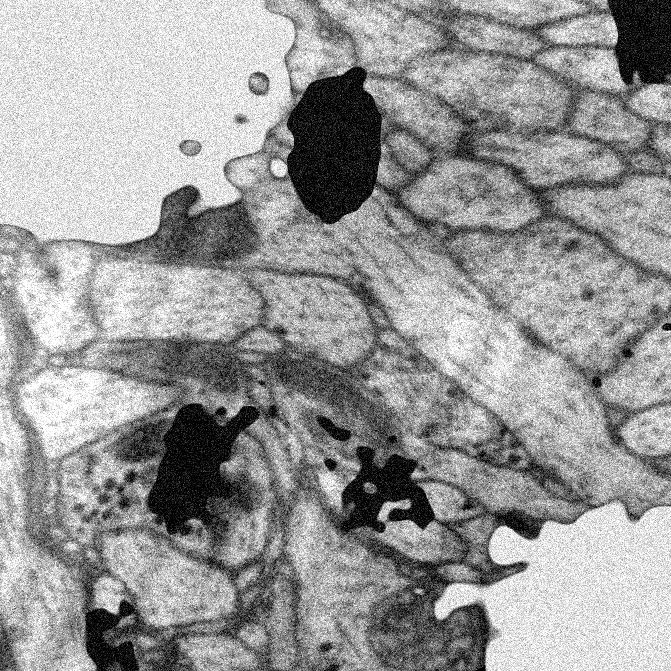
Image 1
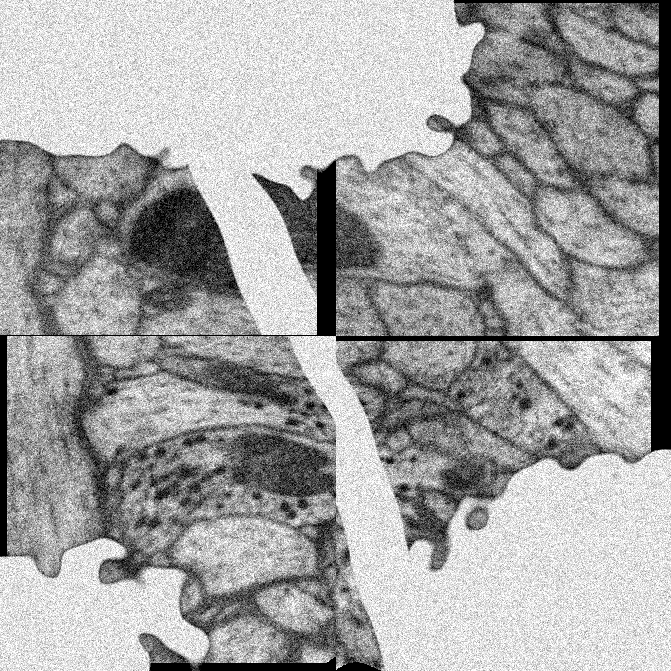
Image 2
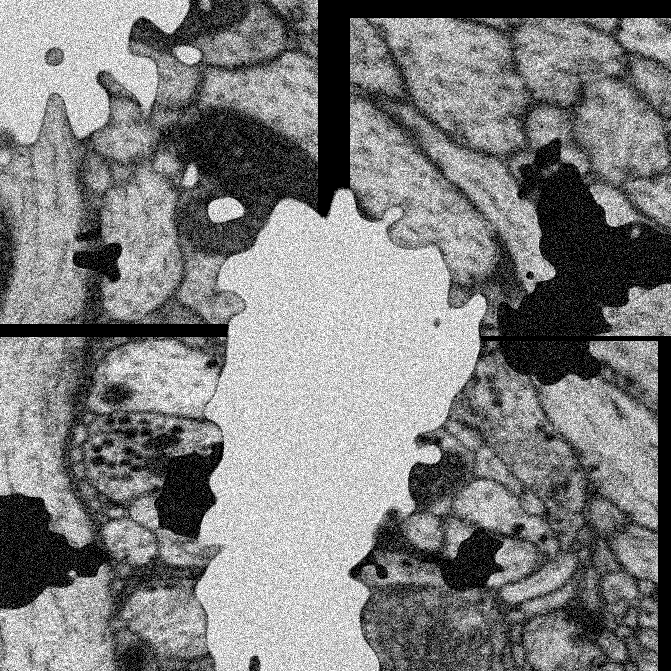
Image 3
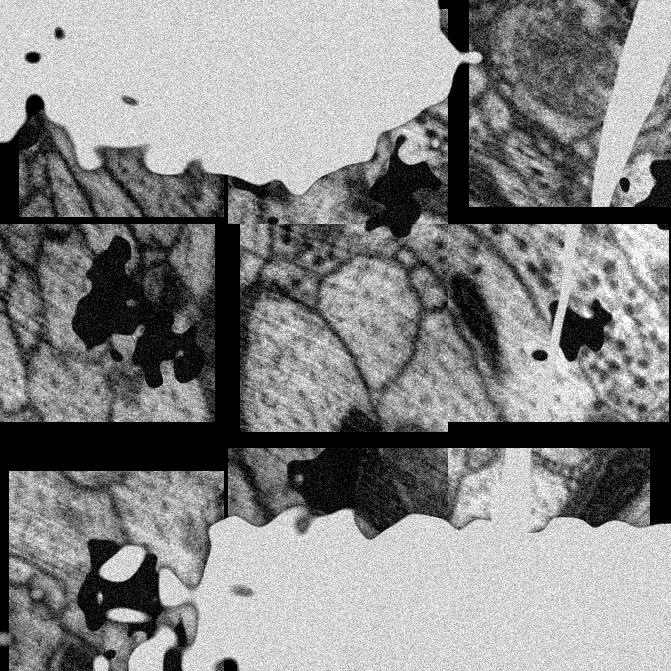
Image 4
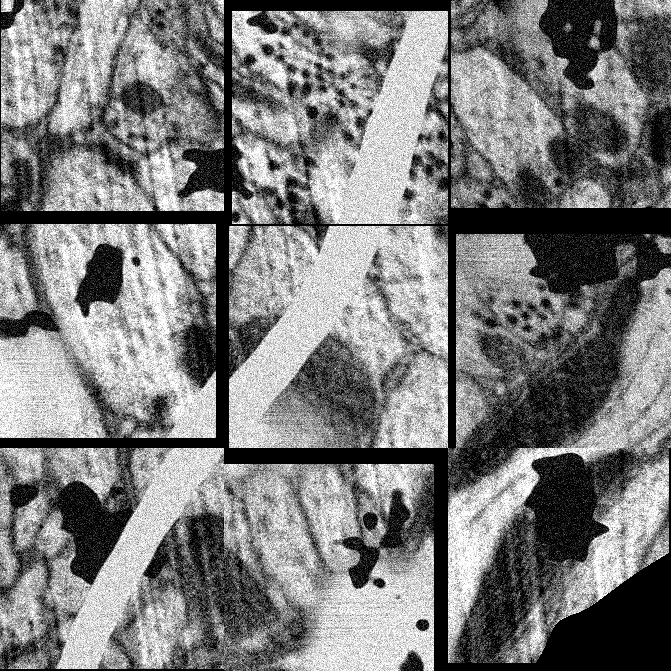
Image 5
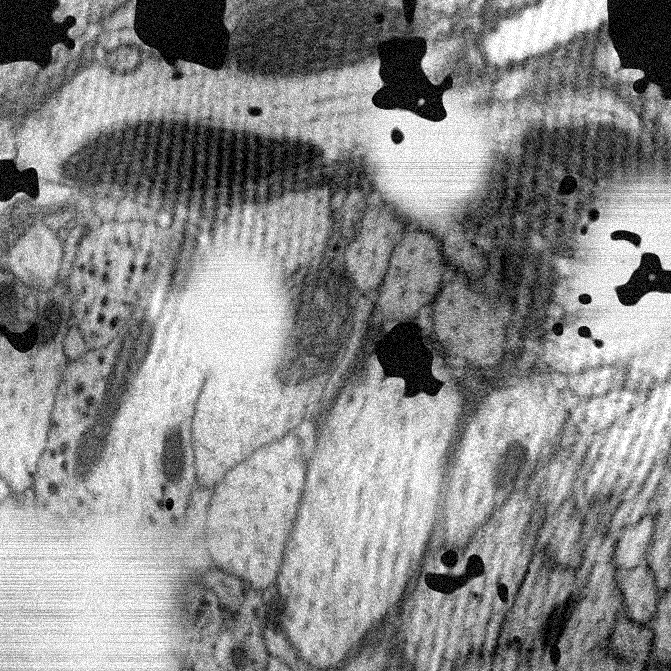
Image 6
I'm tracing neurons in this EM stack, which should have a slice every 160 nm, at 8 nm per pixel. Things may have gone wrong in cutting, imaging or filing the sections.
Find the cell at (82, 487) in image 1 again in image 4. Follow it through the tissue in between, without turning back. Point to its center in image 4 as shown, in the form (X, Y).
(627, 345)

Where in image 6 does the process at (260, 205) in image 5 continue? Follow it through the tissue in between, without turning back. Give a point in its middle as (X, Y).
(196, 508)

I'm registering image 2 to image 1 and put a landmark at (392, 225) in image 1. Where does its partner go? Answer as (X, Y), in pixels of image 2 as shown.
(487, 228)

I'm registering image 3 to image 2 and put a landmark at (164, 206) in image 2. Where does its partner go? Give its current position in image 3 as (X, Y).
(190, 107)

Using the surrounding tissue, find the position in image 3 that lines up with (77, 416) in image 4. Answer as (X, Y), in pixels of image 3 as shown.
(583, 65)

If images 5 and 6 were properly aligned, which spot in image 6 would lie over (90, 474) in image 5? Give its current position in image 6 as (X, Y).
(552, 376)

